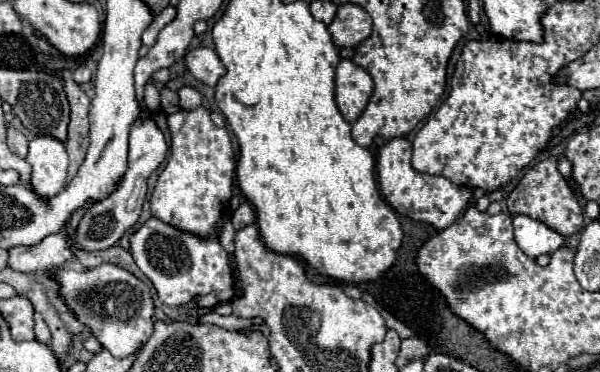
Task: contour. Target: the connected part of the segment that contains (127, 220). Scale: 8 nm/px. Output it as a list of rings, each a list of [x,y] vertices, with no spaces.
[[[138,119],[130,133],[128,171],[124,175],[124,181],[122,181],[120,189],[116,193],[112,193],[112,197],[106,197],[104,201],[92,205],[92,209],[86,211],[86,215],[82,217],[82,221],[78,223],[78,229],[76,229],[76,241],[74,241],[76,249],[104,251],[118,243],[118,239],[124,235],[124,231],[138,221],[142,201],[146,195],[146,181],[156,171],[156,167],[166,159],[166,153],[168,153],[168,145],[166,145],[162,131],[156,127],[156,123],[152,119],[146,119],[146,121]]]

